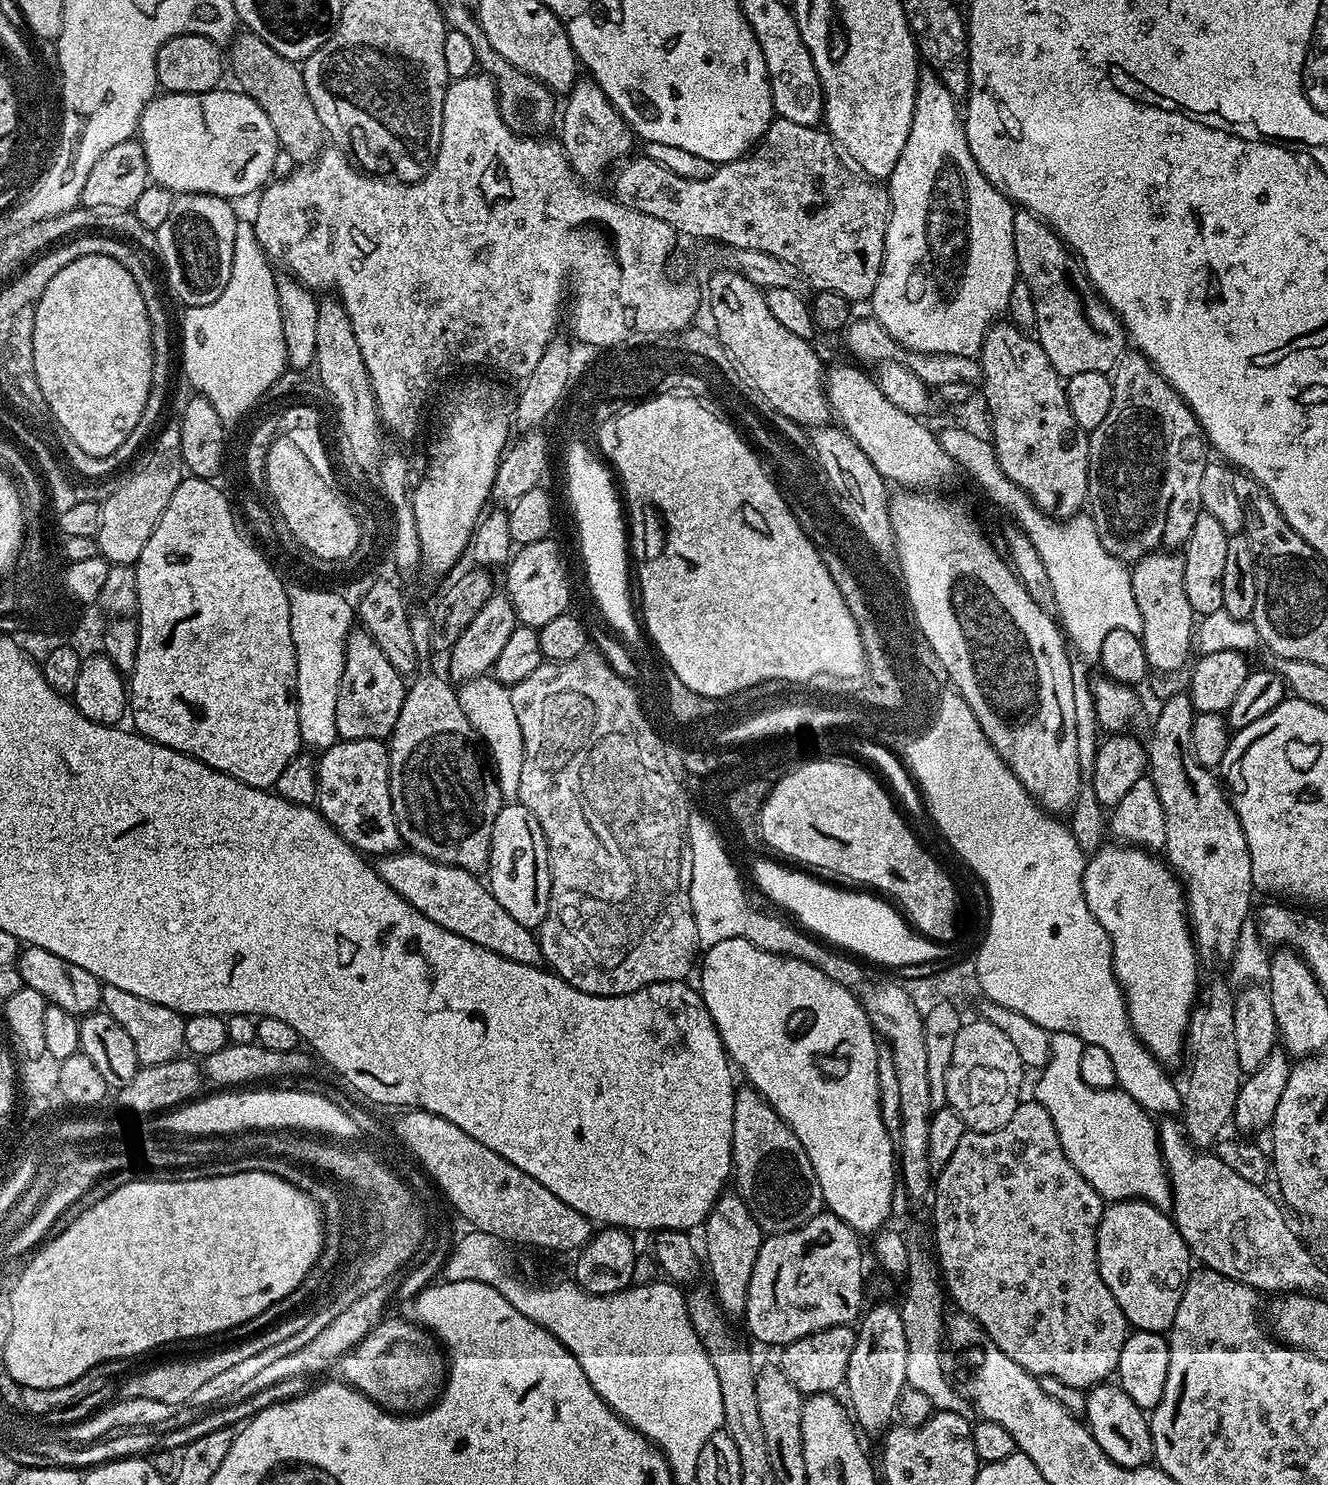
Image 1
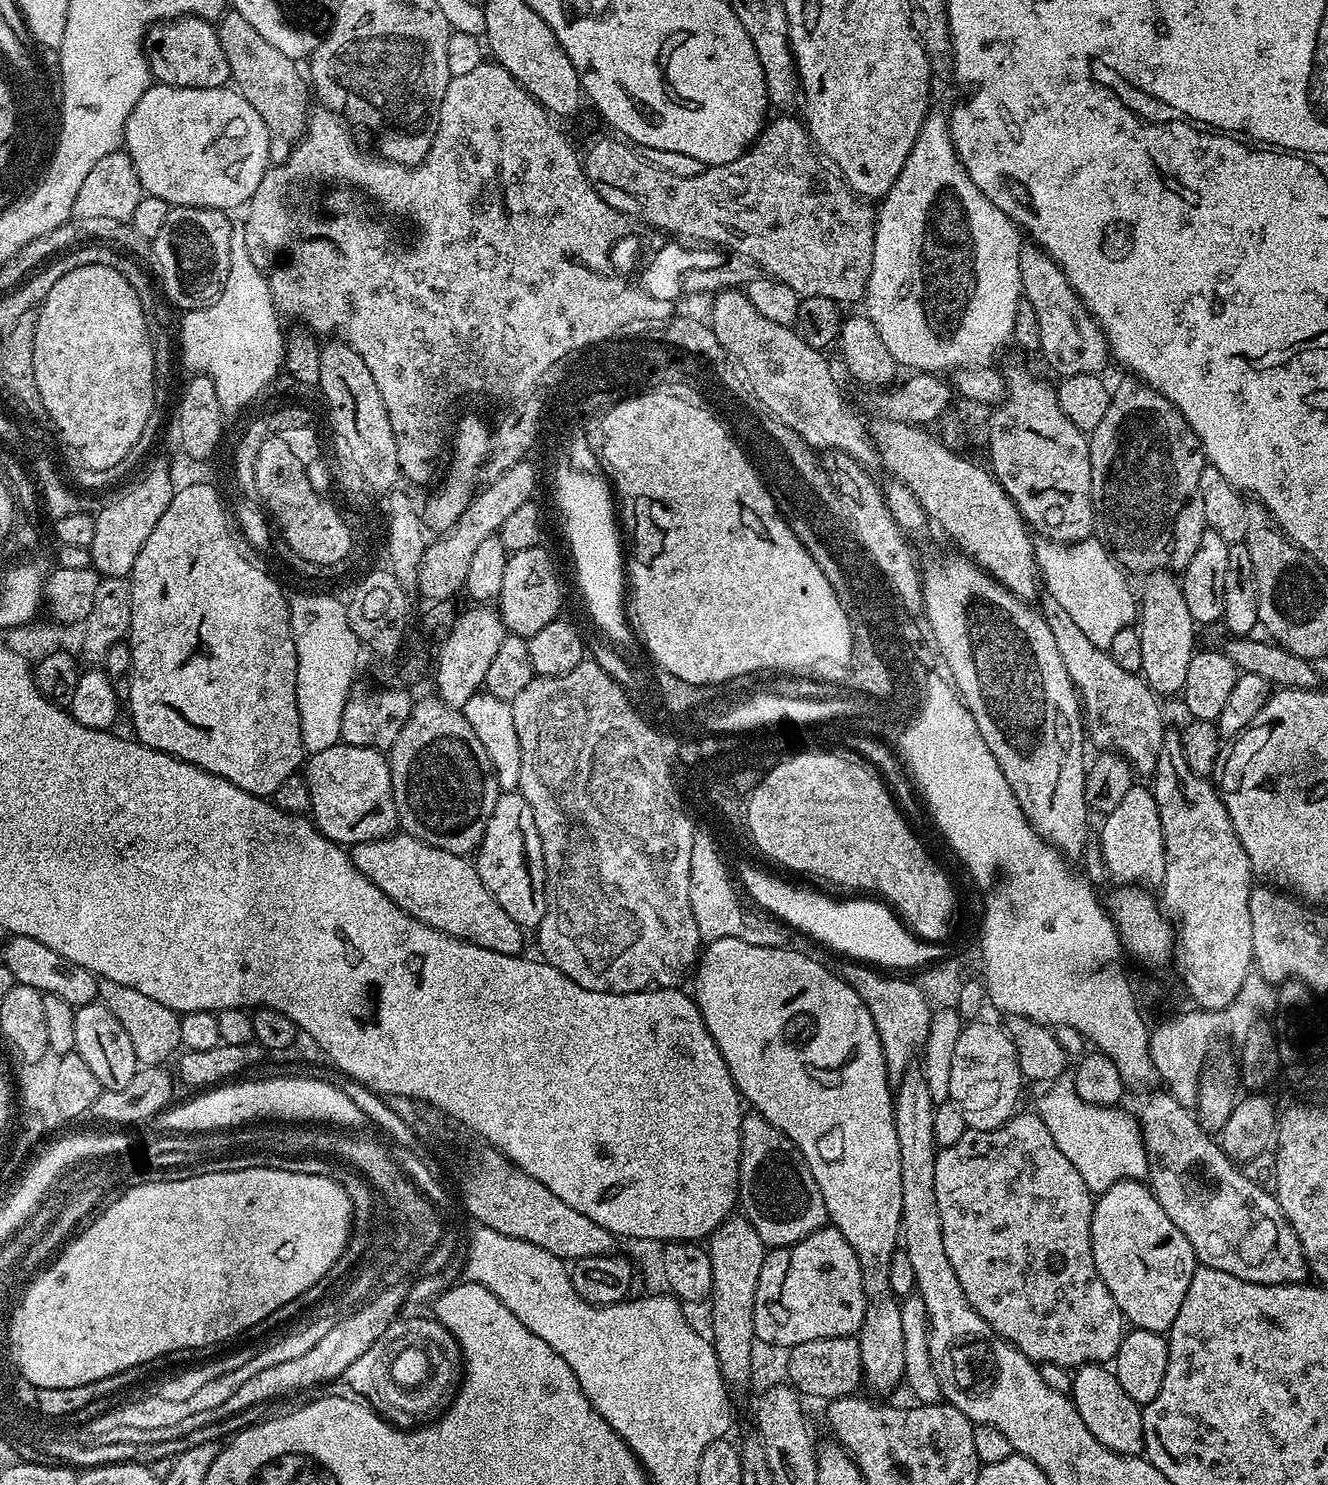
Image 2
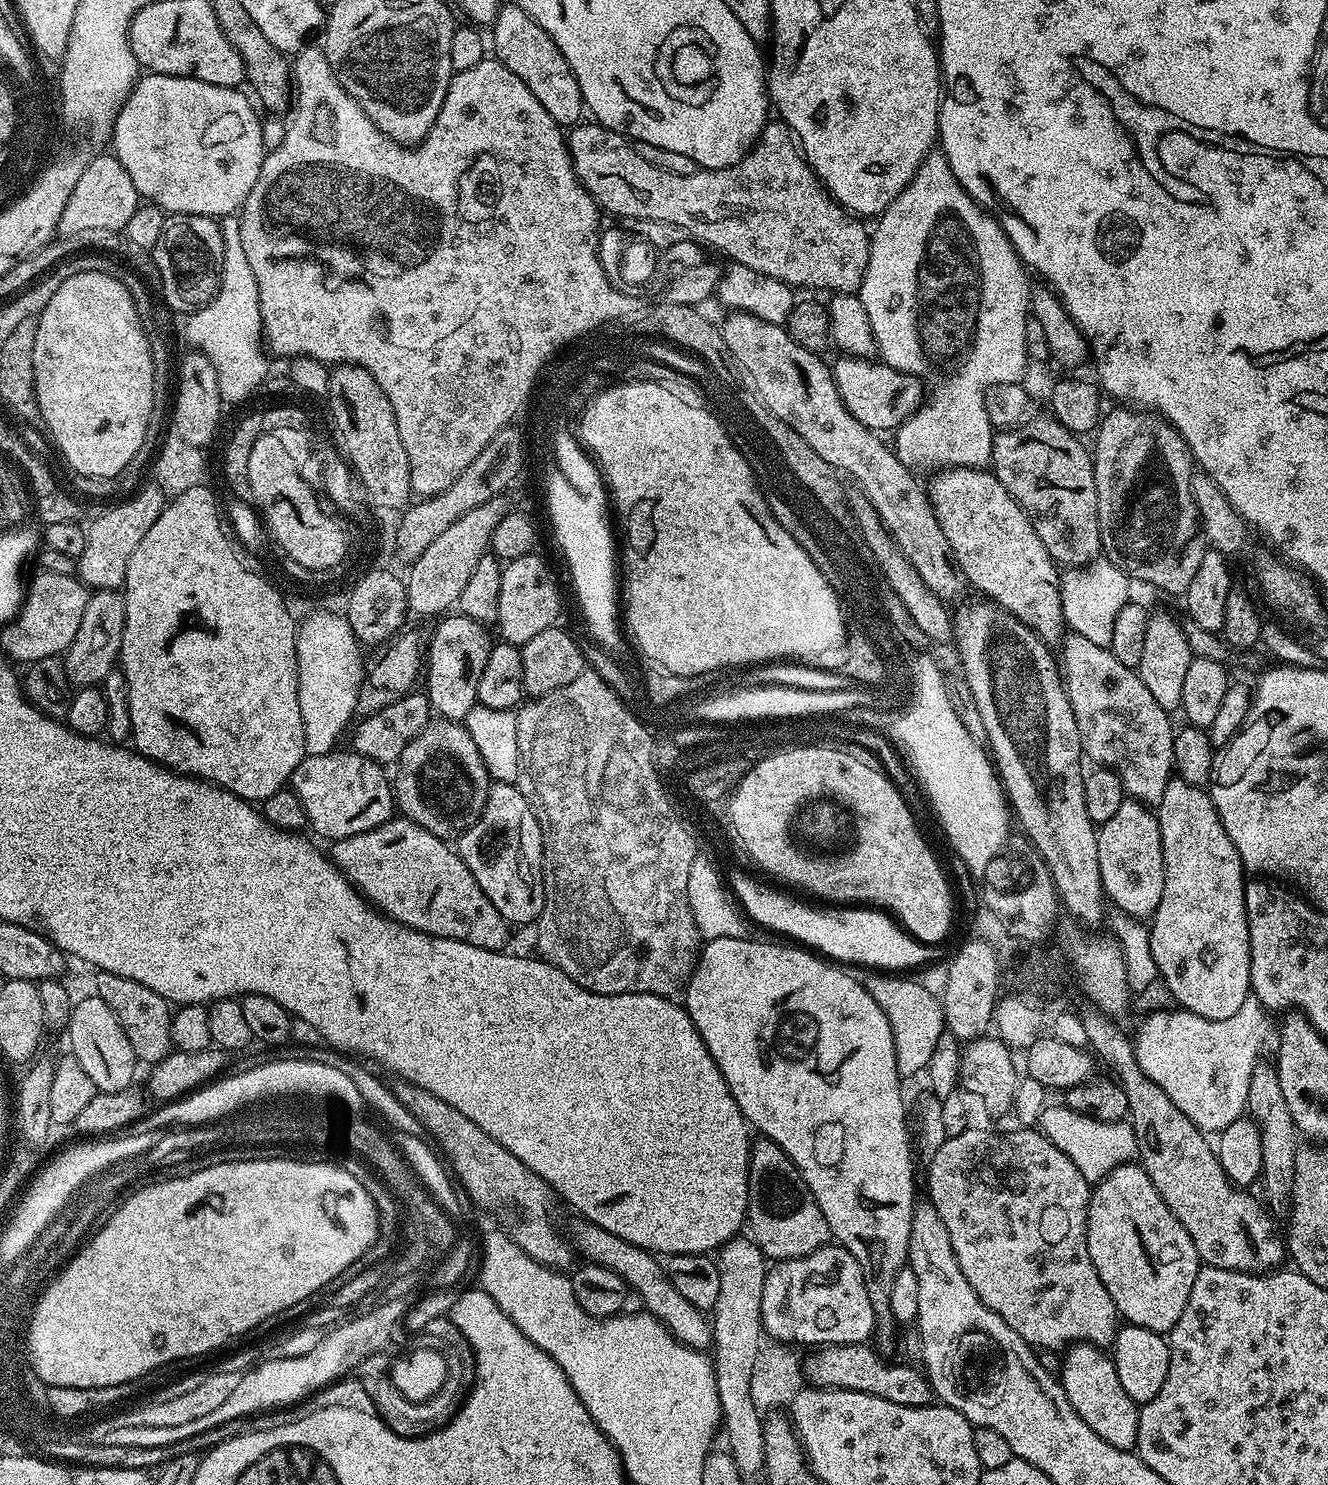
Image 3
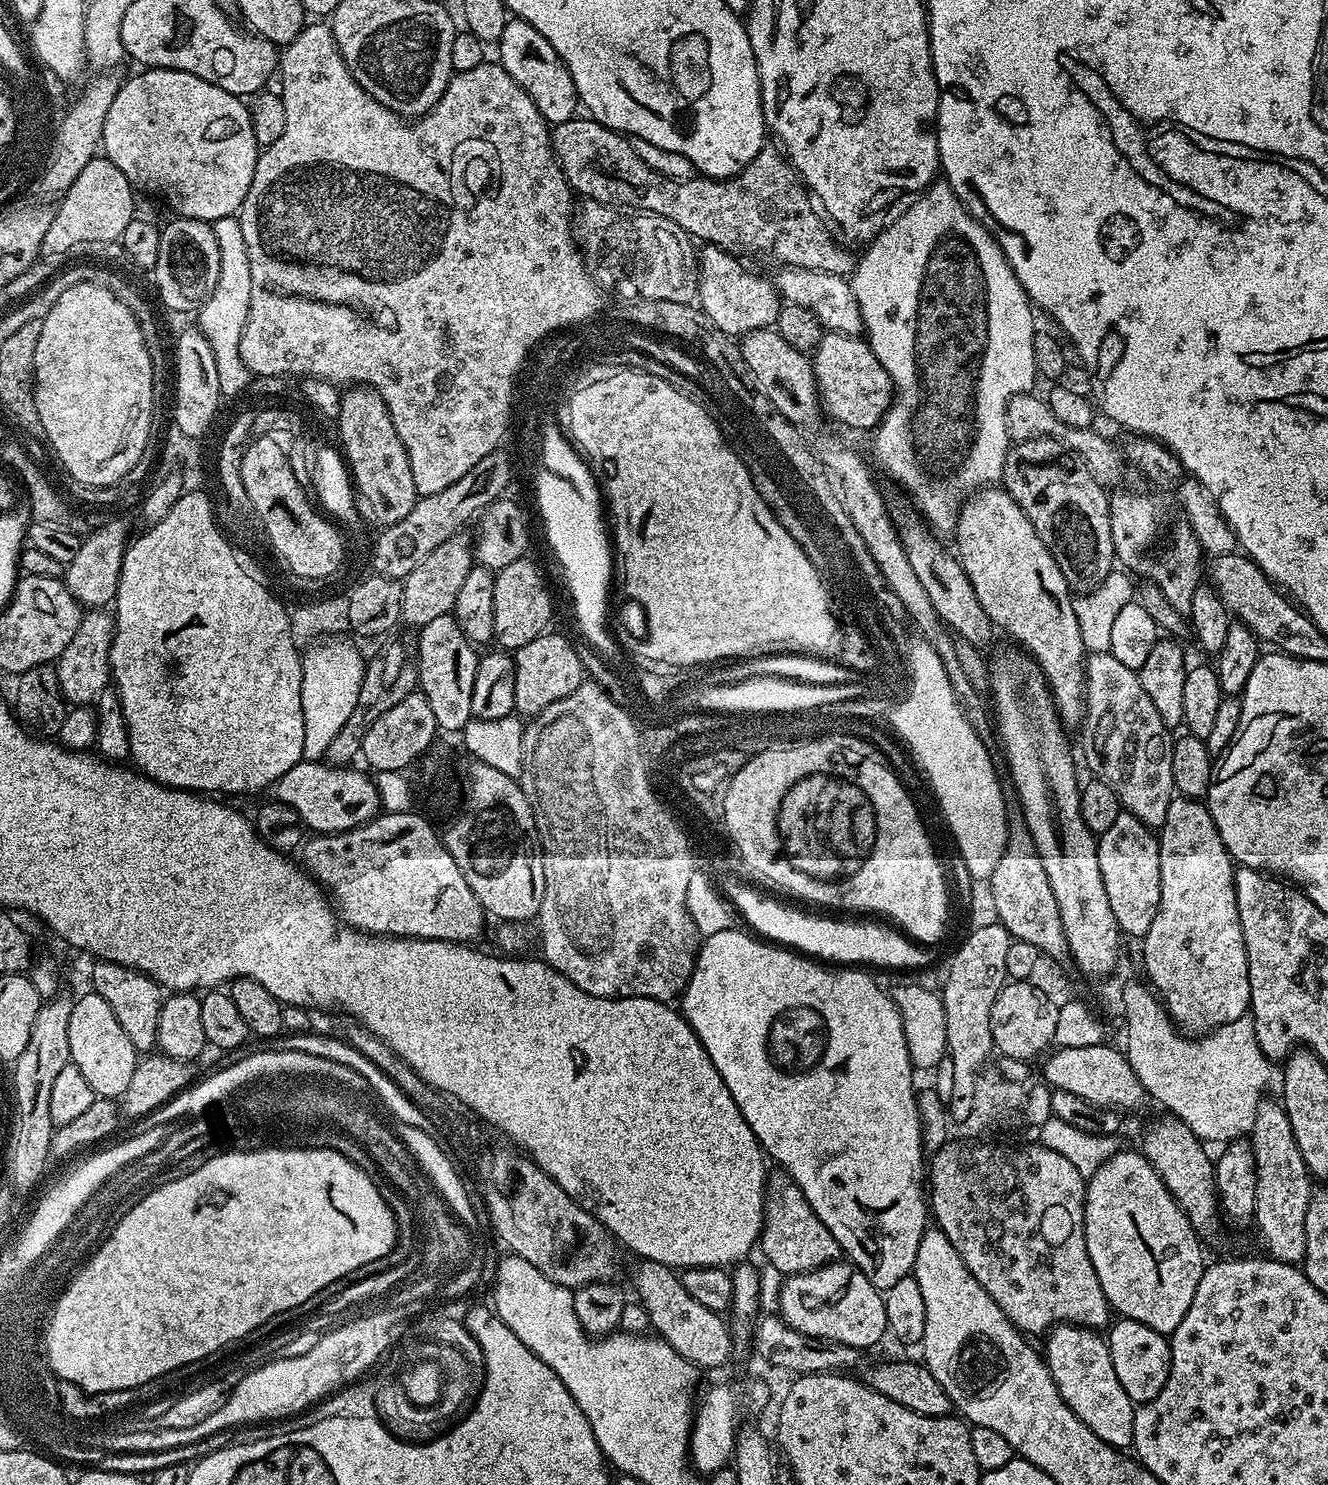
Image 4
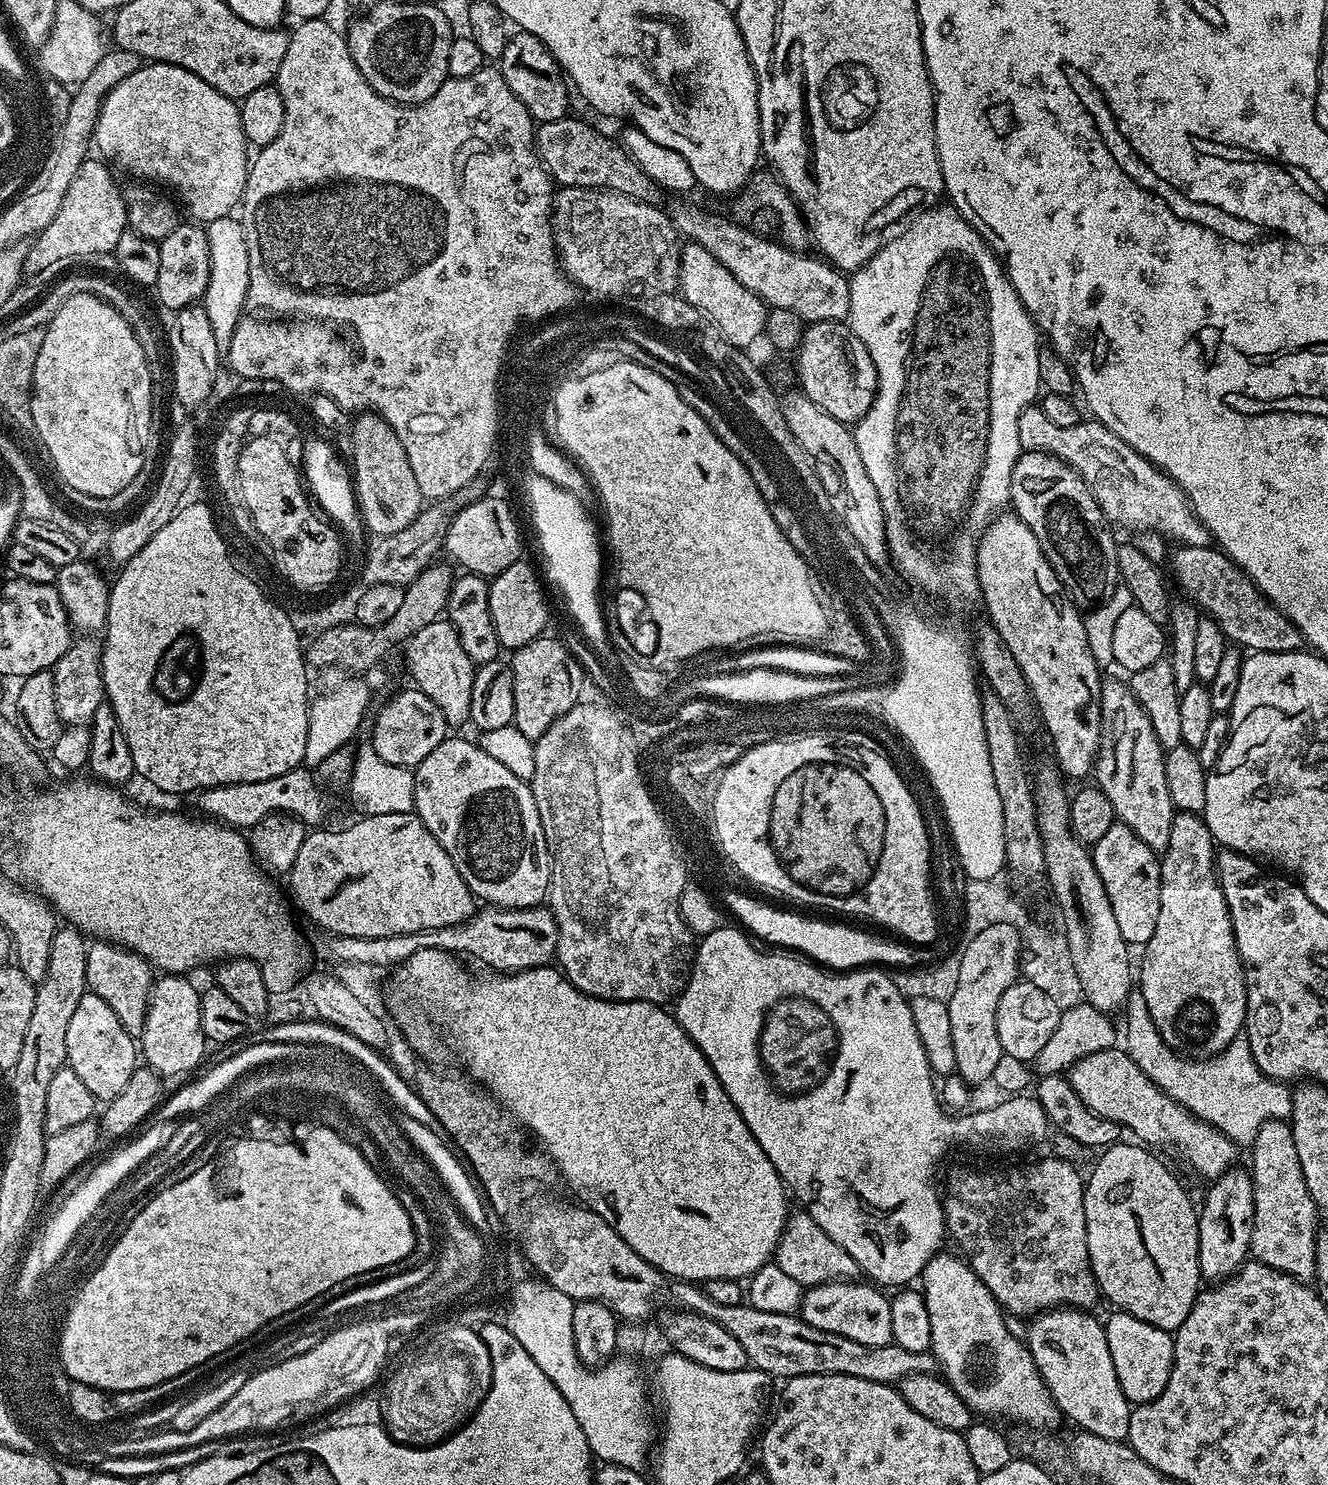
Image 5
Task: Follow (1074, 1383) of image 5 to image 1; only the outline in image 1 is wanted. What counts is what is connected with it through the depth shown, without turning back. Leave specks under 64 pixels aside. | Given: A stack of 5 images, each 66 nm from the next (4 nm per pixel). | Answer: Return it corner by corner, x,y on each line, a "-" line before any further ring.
1105,1382
1087,1389
1082,1416
1088,1427
1092,1429
1094,1442
1098,1442
1098,1446
1102,1446
1106,1458
1113,1460
1120,1468
1143,1468
1152,1460
1152,1439
1145,1409
1130,1402
1128,1395
1115,1383

